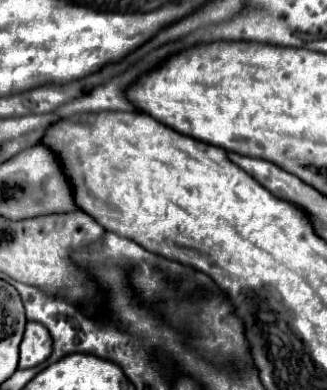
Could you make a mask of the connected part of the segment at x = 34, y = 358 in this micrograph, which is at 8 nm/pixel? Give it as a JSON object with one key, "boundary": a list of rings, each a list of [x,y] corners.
{"boundary":[[[36,321],[26,323],[26,333],[20,345],[18,369],[30,369],[44,363],[52,353],[52,337],[48,329]]]}

